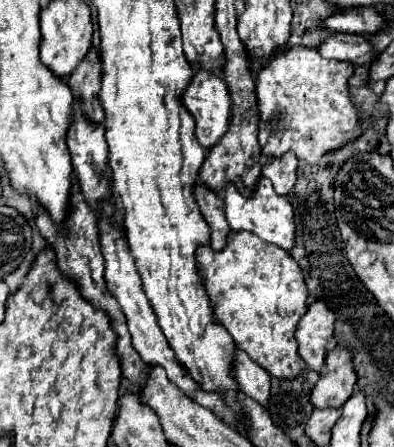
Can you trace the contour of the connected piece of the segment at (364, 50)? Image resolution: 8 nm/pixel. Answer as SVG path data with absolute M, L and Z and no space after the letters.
M331 33L325 41L321 41L317 51L323 57L349 61L353 65L371 63L373 57L377 57L377 51L373 51L367 39L359 33Z

